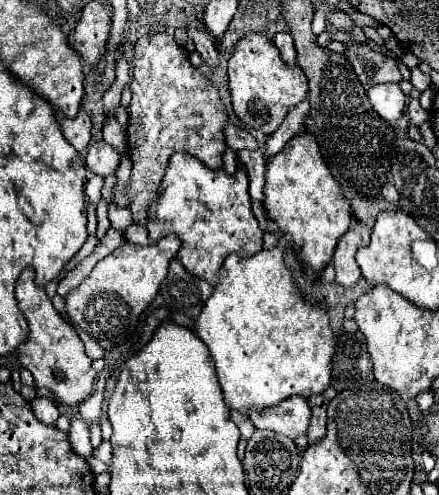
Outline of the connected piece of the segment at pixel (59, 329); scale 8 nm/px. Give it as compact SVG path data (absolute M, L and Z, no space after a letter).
M24 269L20 279L16 281L16 299L30 325L28 341L18 347L18 359L22 367L26 367L34 377L34 385L22 387L21 395L30 402L37 395L36 389L46 388L54 393L54 399L58 403L64 405L78 405L86 401L92 395L92 383L96 377L92 359L84 353L84 343L80 341L74 327L60 317L46 291L34 283L32 269Z

